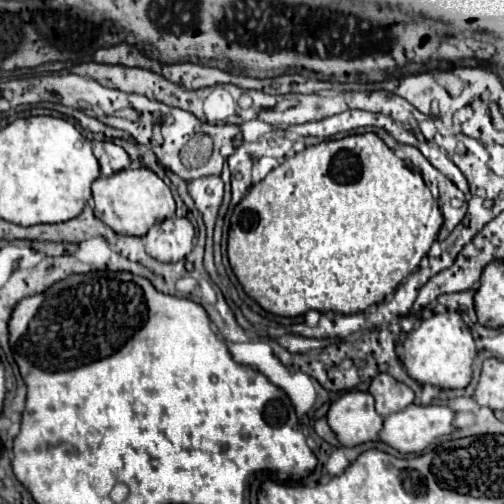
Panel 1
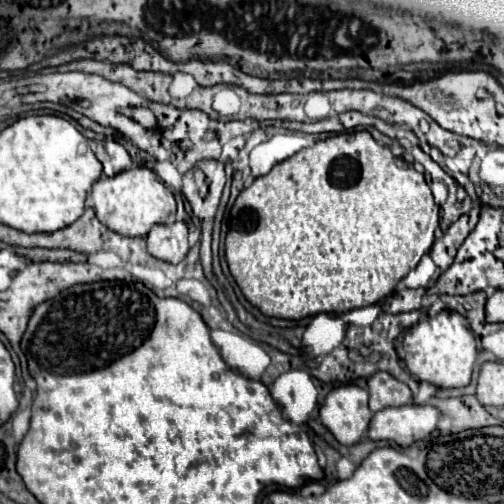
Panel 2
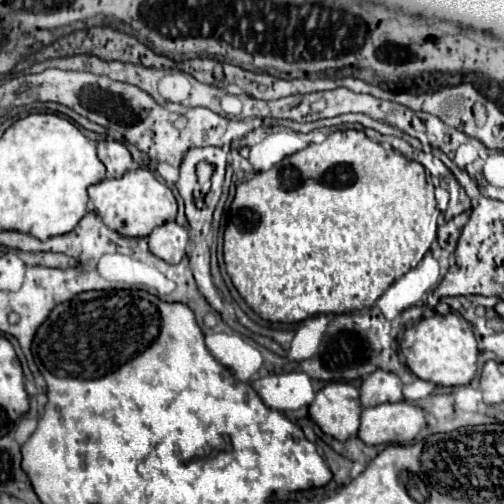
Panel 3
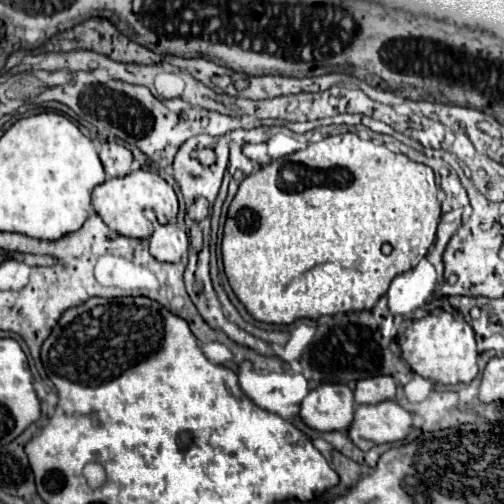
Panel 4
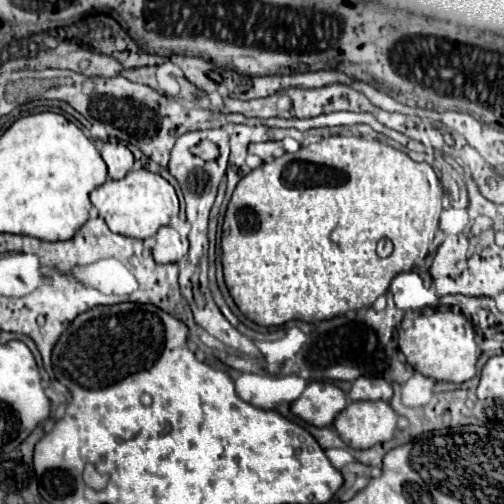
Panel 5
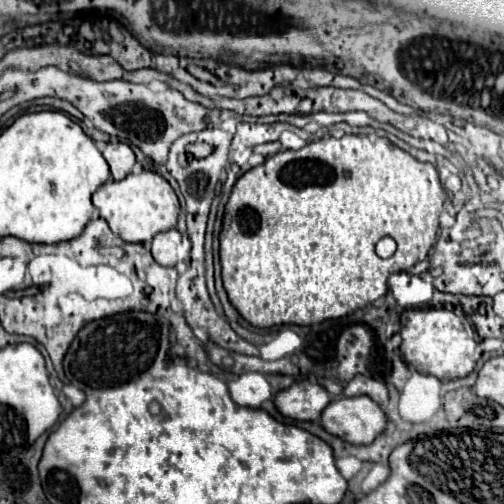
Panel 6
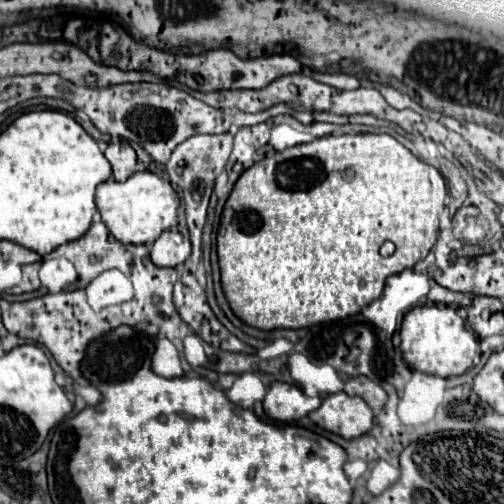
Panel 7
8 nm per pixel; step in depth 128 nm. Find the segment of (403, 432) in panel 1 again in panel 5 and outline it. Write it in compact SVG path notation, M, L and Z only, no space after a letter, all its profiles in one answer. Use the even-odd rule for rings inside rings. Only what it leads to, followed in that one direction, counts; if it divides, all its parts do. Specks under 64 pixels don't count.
M384 400L350 402L334 418L334 428L350 448L372 448L396 432L398 414Z

